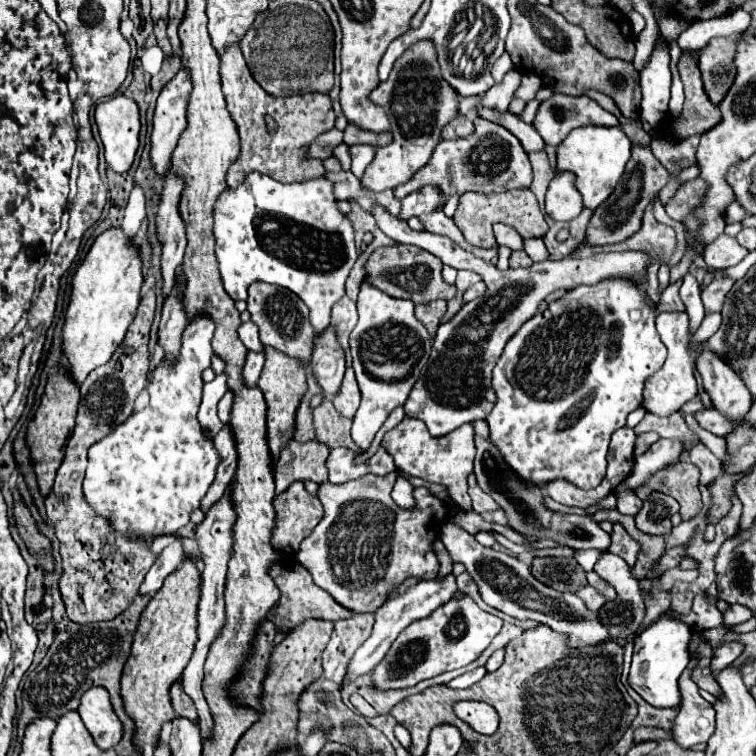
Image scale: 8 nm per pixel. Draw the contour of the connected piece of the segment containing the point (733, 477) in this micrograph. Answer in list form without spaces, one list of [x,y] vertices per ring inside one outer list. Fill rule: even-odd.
[[[724,474],[720,476],[714,484],[710,484],[710,492],[712,492],[712,500],[714,500],[714,508],[710,510],[710,522],[714,524],[716,520],[720,520],[728,508],[730,508],[730,496],[734,492],[734,482],[740,480],[744,474]]]

